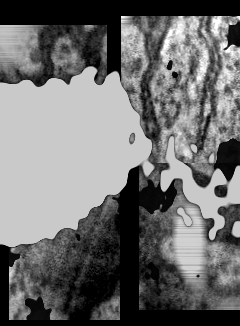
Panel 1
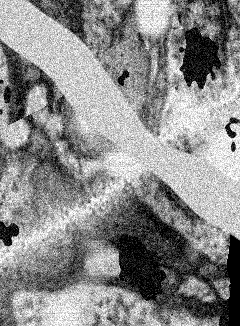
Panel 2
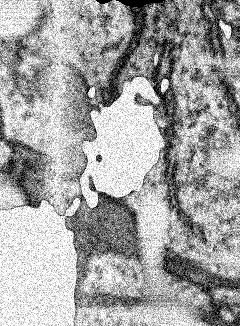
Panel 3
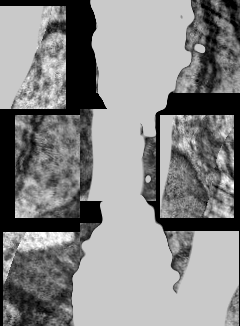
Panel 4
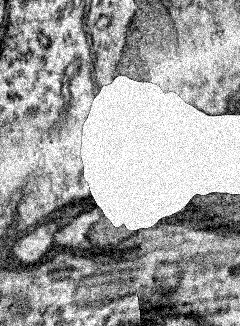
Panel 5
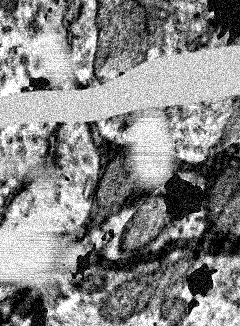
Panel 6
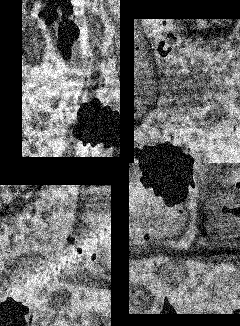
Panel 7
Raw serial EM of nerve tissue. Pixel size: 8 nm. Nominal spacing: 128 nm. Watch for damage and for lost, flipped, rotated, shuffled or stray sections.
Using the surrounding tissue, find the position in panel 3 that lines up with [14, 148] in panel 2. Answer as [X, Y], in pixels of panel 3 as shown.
[0, 166]

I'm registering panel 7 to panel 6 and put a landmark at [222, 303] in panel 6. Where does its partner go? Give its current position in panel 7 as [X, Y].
[199, 305]

